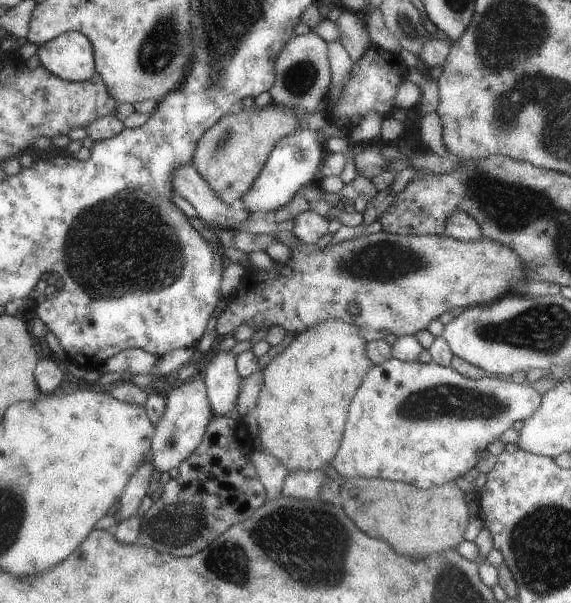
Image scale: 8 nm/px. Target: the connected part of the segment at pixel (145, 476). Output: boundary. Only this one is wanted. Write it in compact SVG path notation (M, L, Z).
M149 461L141 463L135 469L117 499L115 524L137 512L139 503L146 494L154 494L150 482L153 470L154 466Z

